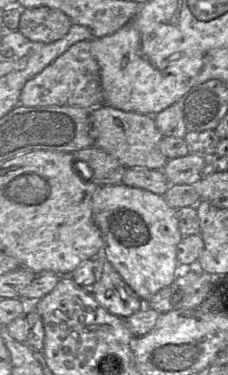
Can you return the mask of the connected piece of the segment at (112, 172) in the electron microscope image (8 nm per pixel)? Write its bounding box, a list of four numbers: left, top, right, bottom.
[73,146,126,187]

